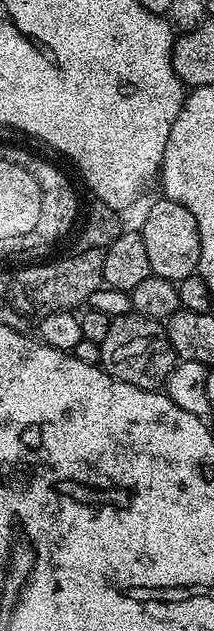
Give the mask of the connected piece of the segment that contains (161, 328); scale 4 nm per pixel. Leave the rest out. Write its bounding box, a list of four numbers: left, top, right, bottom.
[99,314,178,390]

